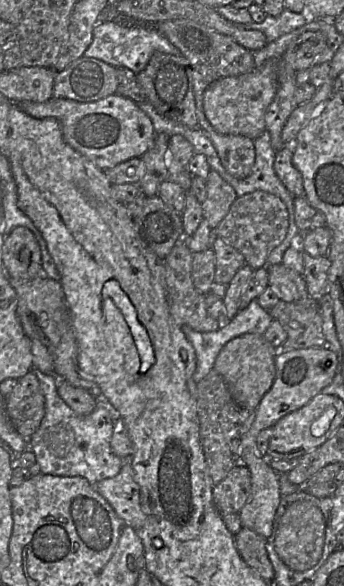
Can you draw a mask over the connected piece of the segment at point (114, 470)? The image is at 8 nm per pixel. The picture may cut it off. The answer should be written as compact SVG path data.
M37 368L33 370L45 398L45 416L29 443L29 449L36 456L40 472L66 477L81 476L93 485L116 476L125 460L111 450L114 421L105 401L98 398L95 410L87 416L80 416L58 394L58 377L45 374Z

